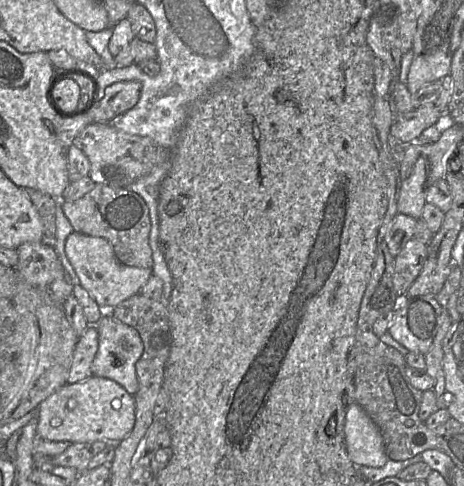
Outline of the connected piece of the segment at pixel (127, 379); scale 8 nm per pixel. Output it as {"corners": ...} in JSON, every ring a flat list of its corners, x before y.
{"corners":[[105,313,96,327,99,336,99,346,92,362,92,374,115,381,134,396,138,390,135,365,143,352,143,342,138,331,118,321,110,313]]}

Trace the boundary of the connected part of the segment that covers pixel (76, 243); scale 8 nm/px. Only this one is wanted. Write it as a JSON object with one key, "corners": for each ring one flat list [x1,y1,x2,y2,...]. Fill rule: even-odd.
{"corners":[[74,231,67,237,65,251,79,278,80,285,105,310,110,311,124,300,140,293,142,287,152,275,152,269,132,267,121,263,110,243,101,237]]}

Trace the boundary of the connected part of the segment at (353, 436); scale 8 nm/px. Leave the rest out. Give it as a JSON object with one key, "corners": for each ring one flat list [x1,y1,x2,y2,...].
{"corners":[[356,402,347,409,344,432,348,456,356,466,382,467,388,461,380,430]]}

